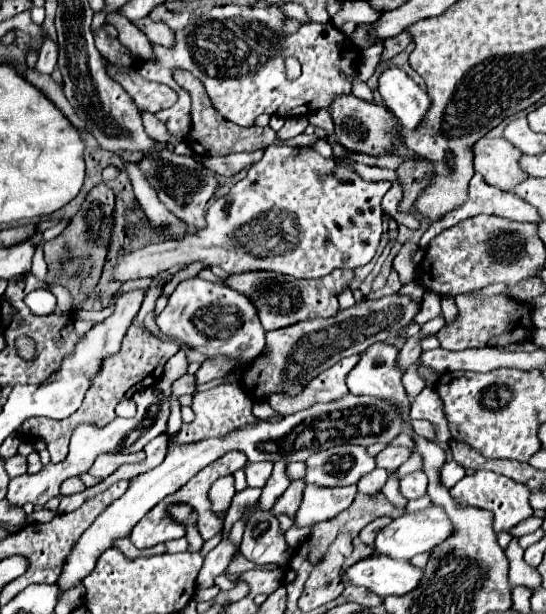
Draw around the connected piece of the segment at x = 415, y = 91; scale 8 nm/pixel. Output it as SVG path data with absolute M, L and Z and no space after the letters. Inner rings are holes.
M398 67L382 71L378 91L384 99L384 105L394 113L406 133L414 131L414 127L422 123L422 117L426 117L426 111L430 109L428 93L422 91Z

